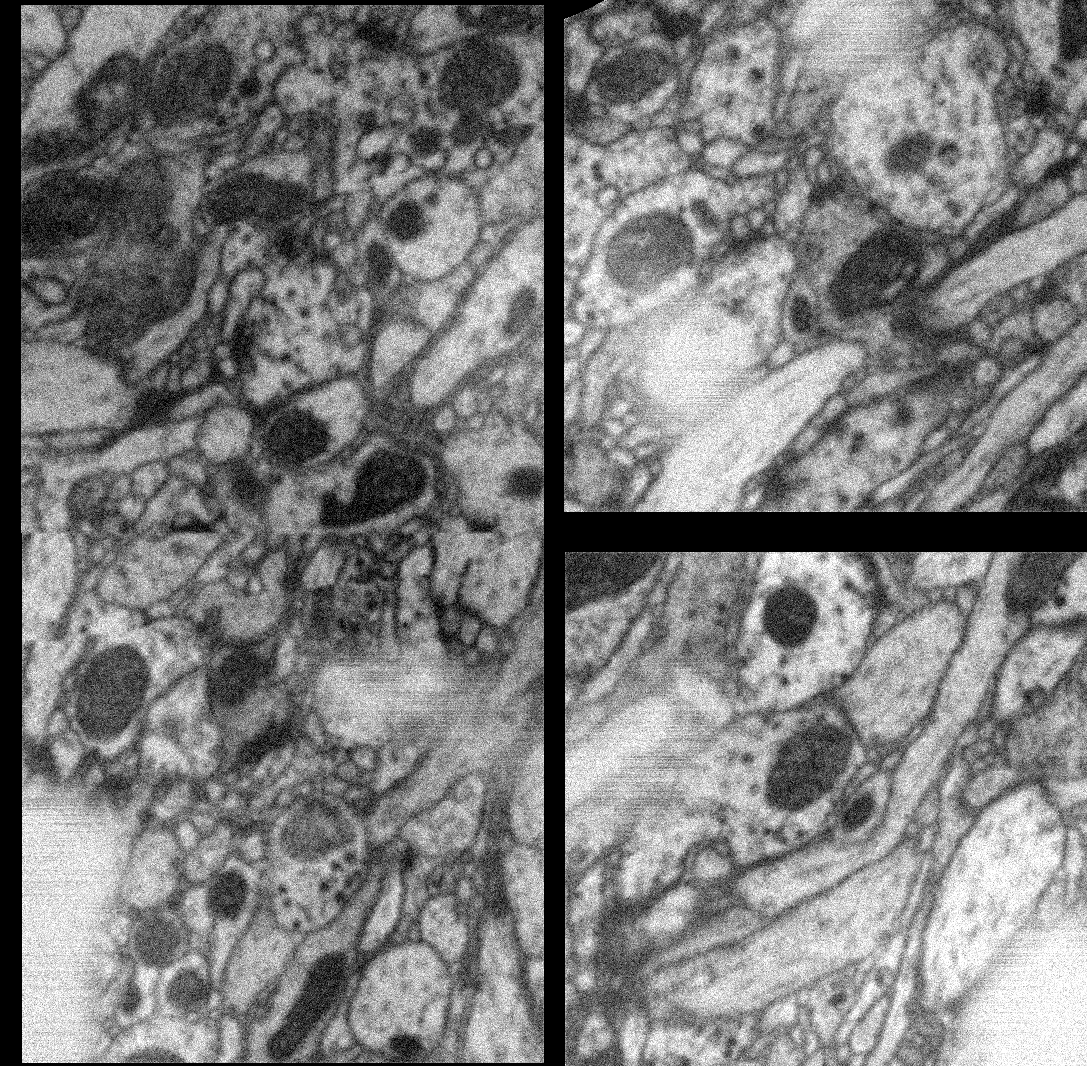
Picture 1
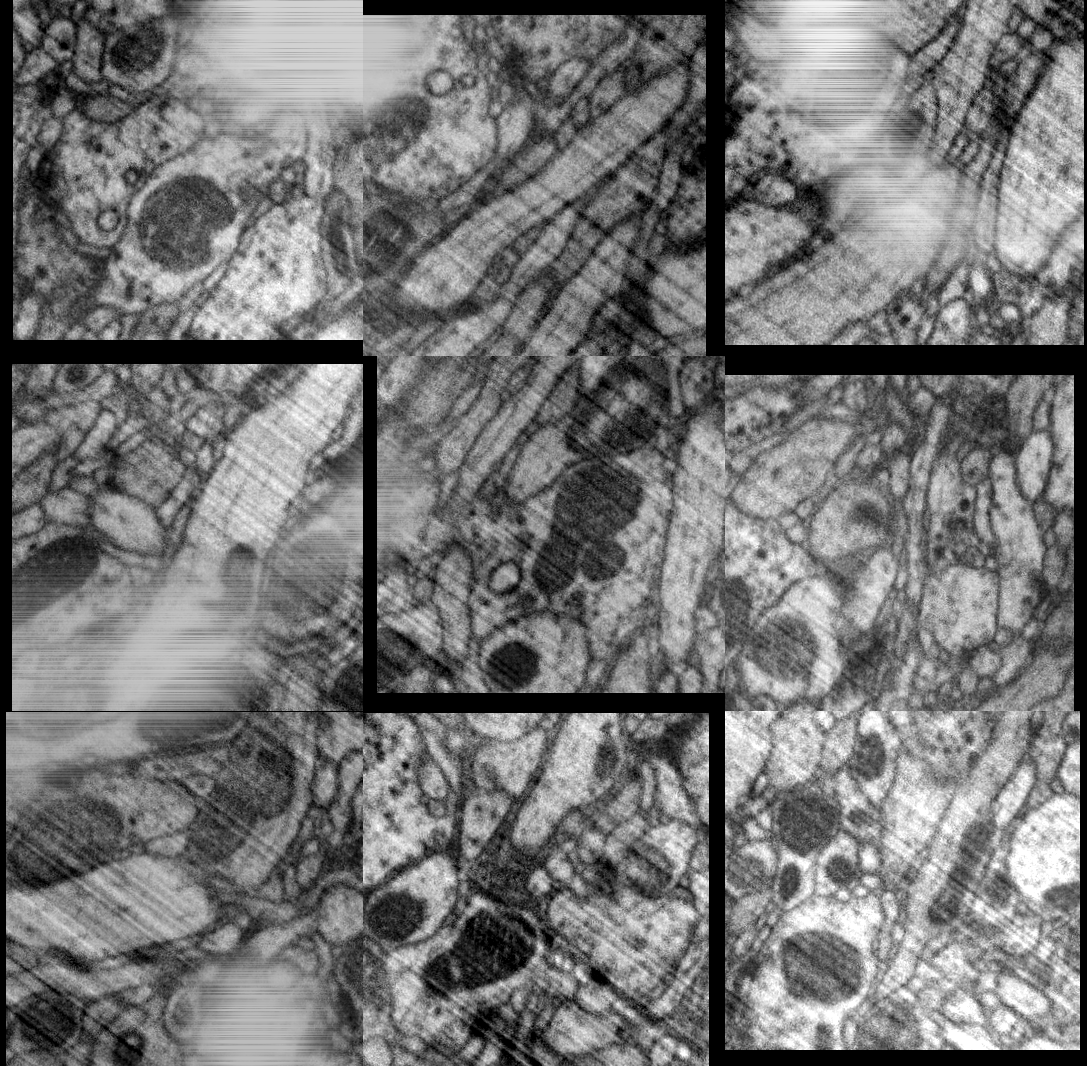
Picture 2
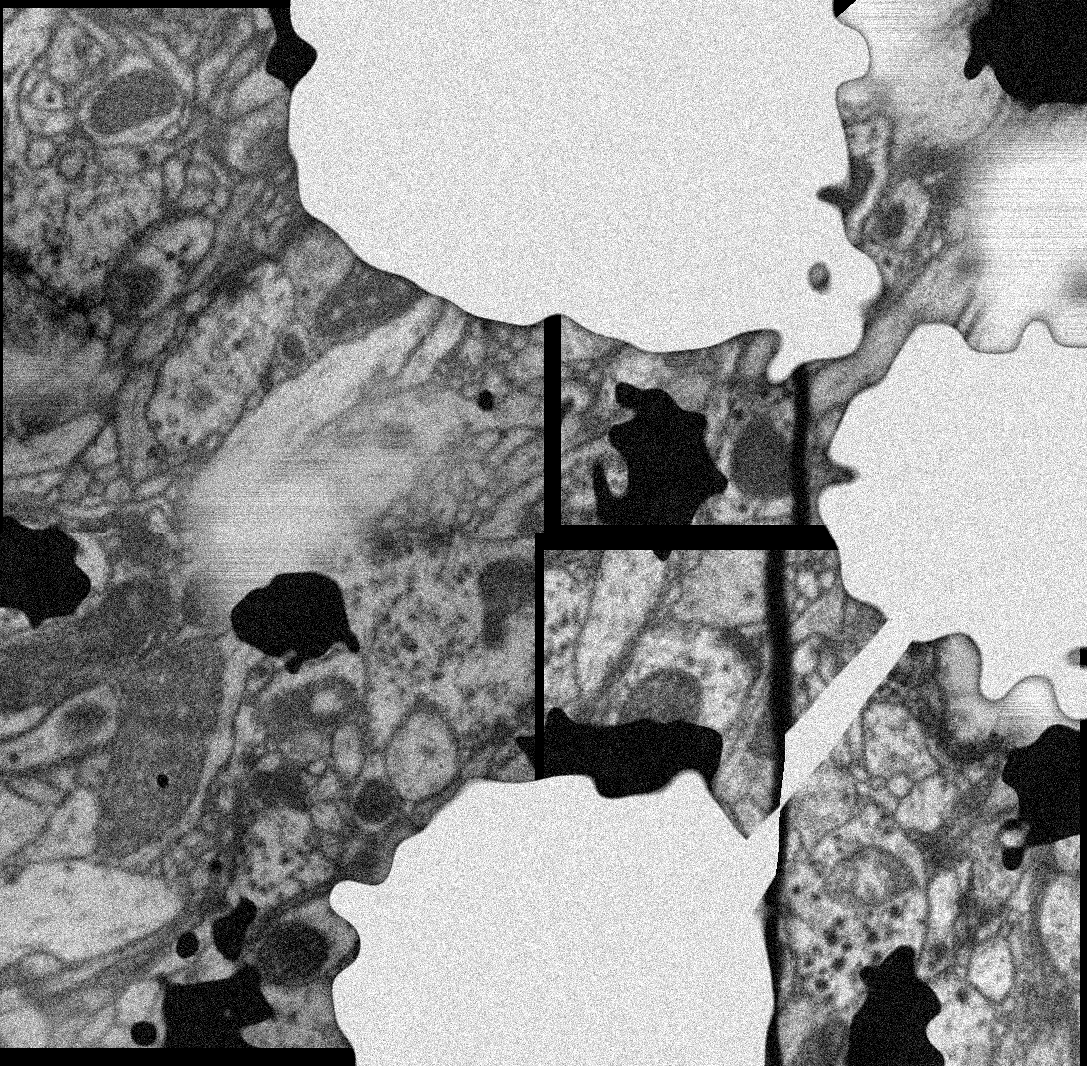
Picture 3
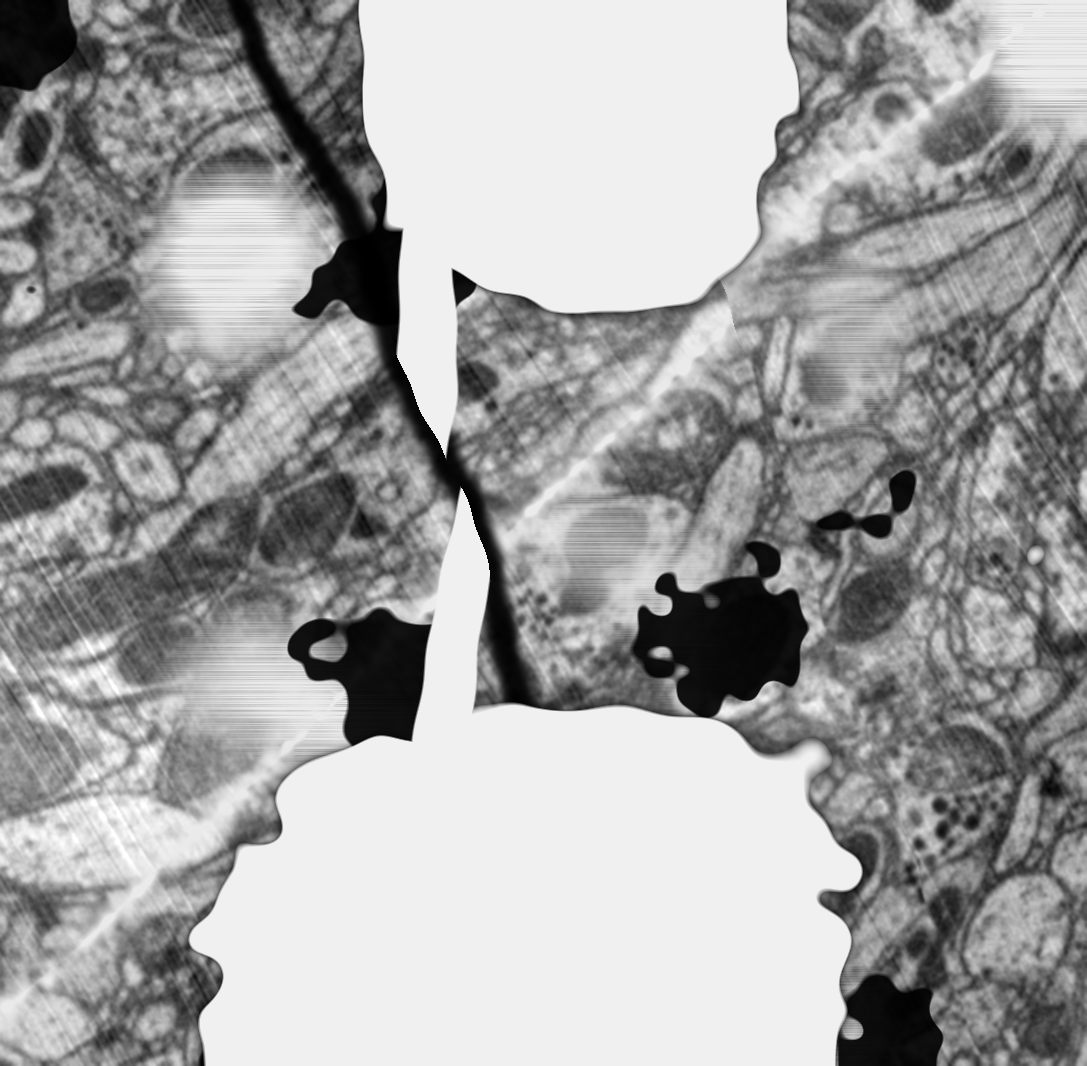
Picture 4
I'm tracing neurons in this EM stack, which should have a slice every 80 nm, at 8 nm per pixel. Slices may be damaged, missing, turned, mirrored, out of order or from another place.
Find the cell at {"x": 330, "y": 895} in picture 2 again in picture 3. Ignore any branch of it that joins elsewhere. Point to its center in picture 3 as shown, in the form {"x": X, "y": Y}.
{"x": 222, "y": 969}

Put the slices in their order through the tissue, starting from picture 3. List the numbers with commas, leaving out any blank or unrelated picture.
3, 4, 1, 2

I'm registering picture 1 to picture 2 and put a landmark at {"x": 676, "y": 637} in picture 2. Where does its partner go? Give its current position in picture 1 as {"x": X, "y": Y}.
{"x": 34, "y": 737}

